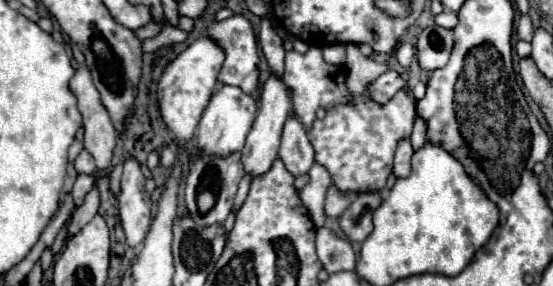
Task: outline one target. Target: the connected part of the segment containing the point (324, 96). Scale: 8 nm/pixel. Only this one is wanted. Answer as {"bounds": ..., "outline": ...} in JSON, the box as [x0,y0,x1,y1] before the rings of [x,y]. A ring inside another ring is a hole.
{"bounds":[284,47,354,131],"outline":[[[310,47],[306,53],[288,51],[284,83],[288,85],[290,95],[292,95],[292,115],[296,115],[300,119],[300,123],[304,123],[306,131],[312,129],[318,109],[330,111],[332,107],[350,105],[354,101],[354,95],[348,91],[348,85],[346,85],[346,71],[338,65],[326,63],[320,47]]]}

